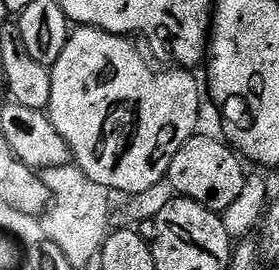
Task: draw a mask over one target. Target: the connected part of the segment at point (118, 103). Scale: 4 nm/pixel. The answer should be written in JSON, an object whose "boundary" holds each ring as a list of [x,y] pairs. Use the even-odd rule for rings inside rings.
{"boundary":[[[78,26],[71,33],[70,39],[64,44],[64,52],[60,52],[60,60],[56,60],[56,64],[50,70],[52,96],[50,97],[50,105],[48,107],[52,124],[56,128],[56,132],[60,132],[60,136],[64,136],[64,140],[68,144],[73,161],[77,167],[96,183],[106,186],[111,192],[119,190],[120,193],[124,194],[123,196],[145,192],[154,184],[161,182],[162,178],[169,175],[172,156],[176,156],[176,152],[180,152],[180,148],[186,141],[194,137],[199,129],[198,113],[202,110],[202,94],[198,91],[198,82],[190,75],[193,73],[189,69],[169,68],[170,70],[164,71],[163,74],[157,74],[142,59],[141,52],[130,42],[133,41],[121,34],[109,34],[106,30],[97,30],[94,26]]]}

